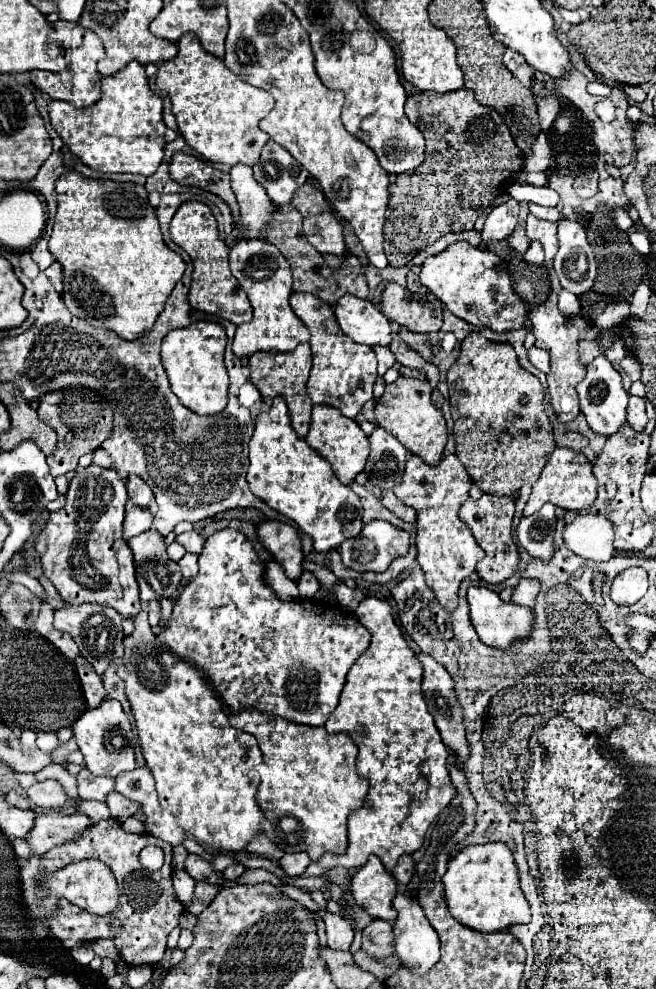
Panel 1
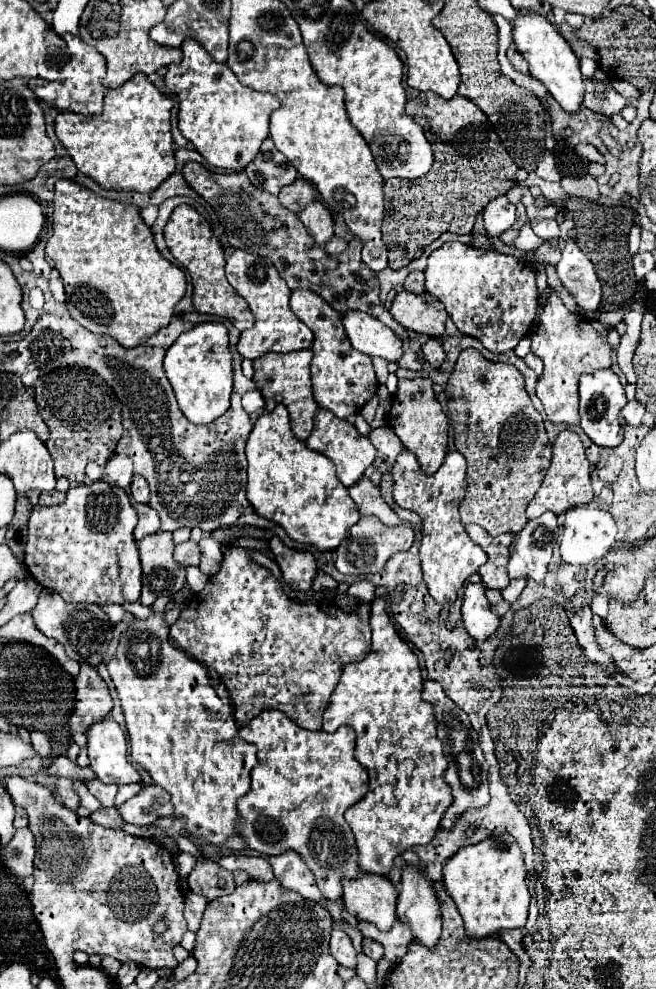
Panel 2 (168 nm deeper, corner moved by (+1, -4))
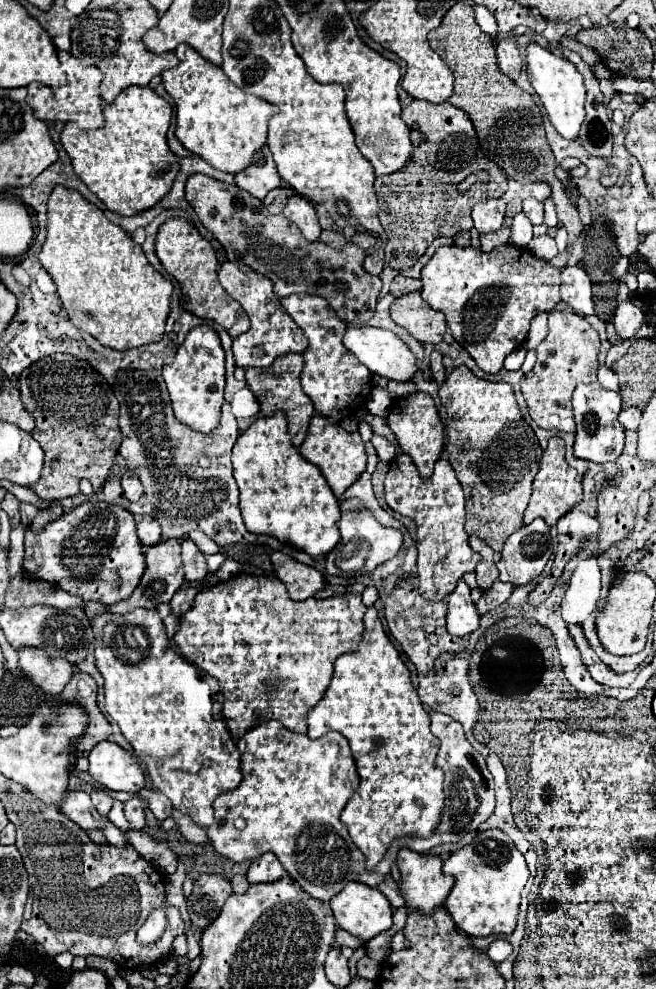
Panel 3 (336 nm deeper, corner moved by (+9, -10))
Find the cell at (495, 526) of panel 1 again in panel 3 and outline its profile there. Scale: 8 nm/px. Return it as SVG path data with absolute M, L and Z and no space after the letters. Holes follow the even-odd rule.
M471 535L469 537L469 547L481 555L481 561L477 563L475 567L475 575L477 575L477 587L481 591L487 591L493 581L499 577L499 569L497 569L497 563L499 563L499 553L495 553L483 539L479 539L477 535Z

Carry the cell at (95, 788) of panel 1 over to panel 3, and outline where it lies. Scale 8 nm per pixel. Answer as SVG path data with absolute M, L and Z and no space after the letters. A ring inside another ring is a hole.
M93 791L91 793L91 799L93 799L93 805L95 809L101 813L101 815L107 815L113 807L113 799L109 797L107 791Z

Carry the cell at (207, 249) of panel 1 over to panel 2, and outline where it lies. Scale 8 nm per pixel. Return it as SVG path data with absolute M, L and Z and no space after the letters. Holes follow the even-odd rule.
M179 205L171 213L169 223L165 225L165 241L173 257L191 273L193 281L193 307L199 313L209 313L217 317L229 319L239 331L245 331L253 325L253 315L247 307L247 303L237 295L237 291L229 285L225 279L225 255L219 239L213 235L211 227L205 223L205 219L191 207L191 205Z

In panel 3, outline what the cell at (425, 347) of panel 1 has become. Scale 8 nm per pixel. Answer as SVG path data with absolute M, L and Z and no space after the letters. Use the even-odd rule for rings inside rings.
M433 351L431 355L431 371L435 375L435 381L441 385L445 381L445 367L443 367L443 355L439 351Z

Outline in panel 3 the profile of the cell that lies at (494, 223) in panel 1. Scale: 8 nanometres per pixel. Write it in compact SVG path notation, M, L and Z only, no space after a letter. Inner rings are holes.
M489 199L489 201L481 201L473 207L473 221L475 221L475 229L483 235L483 233L491 233L501 229L505 219L505 201L503 199Z

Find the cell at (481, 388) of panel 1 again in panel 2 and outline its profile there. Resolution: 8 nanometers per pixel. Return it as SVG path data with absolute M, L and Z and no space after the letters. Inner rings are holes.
M463 349L447 381L445 393L449 395L447 407L453 423L455 449L467 459L467 493L459 505L461 521L465 525L477 523L485 527L489 535L519 533L527 523L525 509L535 497L551 461L551 443L543 427L543 417L525 391L523 375L511 363L487 361L477 349Z

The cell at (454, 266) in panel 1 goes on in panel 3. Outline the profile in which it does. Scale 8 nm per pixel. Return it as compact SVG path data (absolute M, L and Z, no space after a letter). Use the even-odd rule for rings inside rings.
M511 243L503 245L503 251L483 253L473 247L439 247L431 261L421 269L423 299L437 311L441 311L447 319L447 327L455 341L473 357L477 367L485 373L499 373L503 369L505 357L515 351L529 333L529 323L533 315L541 311L553 311L557 303L561 303L561 269L551 267L545 259L535 257L529 249L515 247Z

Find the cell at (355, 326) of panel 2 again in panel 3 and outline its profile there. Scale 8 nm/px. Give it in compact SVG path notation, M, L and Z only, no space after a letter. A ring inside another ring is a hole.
M349 327L343 337L343 343L371 373L381 375L385 379L403 383L403 381L413 379L413 375L417 371L413 351L391 331L377 329L377 327Z

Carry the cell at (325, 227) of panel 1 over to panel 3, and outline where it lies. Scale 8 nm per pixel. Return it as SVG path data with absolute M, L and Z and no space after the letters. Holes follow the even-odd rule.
M297 193L289 195L287 205L283 209L283 215L289 221L297 223L297 227L301 229L305 239L311 239L311 241L319 239L321 227L319 227L319 221L317 221L317 215L315 215L315 207L311 205L311 201L307 201L305 197L301 197Z

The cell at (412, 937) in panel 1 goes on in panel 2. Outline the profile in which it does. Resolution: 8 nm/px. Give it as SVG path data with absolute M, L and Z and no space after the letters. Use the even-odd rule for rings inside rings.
M407 865L401 877L397 919L413 931L413 941L433 949L441 935L439 901L423 869Z

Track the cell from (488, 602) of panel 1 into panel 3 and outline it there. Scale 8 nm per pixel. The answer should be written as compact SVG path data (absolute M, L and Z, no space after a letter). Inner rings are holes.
M461 579L455 591L447 597L447 631L453 637L469 635L479 625L479 613L471 601L469 587Z

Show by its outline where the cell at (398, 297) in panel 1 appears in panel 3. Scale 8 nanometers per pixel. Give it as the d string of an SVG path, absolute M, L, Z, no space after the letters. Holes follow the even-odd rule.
M419 291L407 293L391 305L391 319L407 329L419 343L441 343L447 323L441 311L431 309Z

